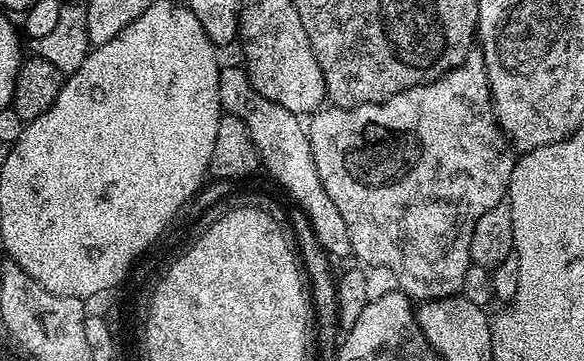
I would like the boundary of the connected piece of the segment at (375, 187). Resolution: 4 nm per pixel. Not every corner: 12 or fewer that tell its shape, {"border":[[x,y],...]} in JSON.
{"border":[[483,56],[305,128],[352,256],[448,299],[516,161]]}

